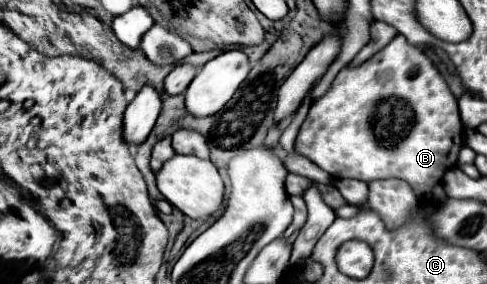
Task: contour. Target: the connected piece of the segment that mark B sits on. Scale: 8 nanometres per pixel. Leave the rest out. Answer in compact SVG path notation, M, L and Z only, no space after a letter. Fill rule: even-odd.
M396 36L388 46L384 46L366 62L358 66L344 66L330 90L310 106L308 118L304 120L296 140L296 152L318 164L332 178L360 178L366 182L376 178L398 178L408 182L420 200L430 198L430 190L434 184L438 184L446 168L452 166L452 158L458 156L462 146L464 126L460 120L457 99L432 60L420 48L410 46L404 36Z

